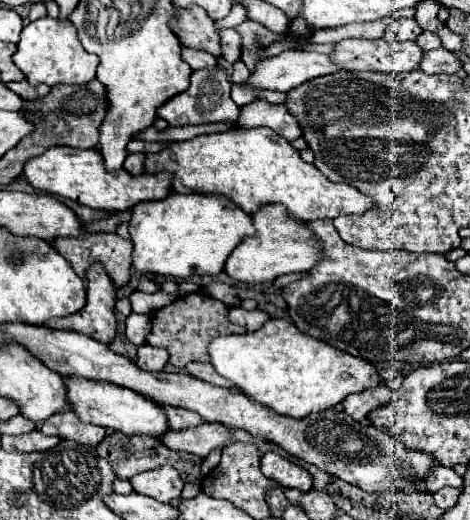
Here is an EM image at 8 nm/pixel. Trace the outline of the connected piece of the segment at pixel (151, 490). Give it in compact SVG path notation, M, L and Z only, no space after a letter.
M162 466L156 470L140 472L134 478L130 478L130 484L134 492L152 496L158 502L166 502L166 504L180 498L182 488L184 488L184 482L180 480L178 472L172 466Z

